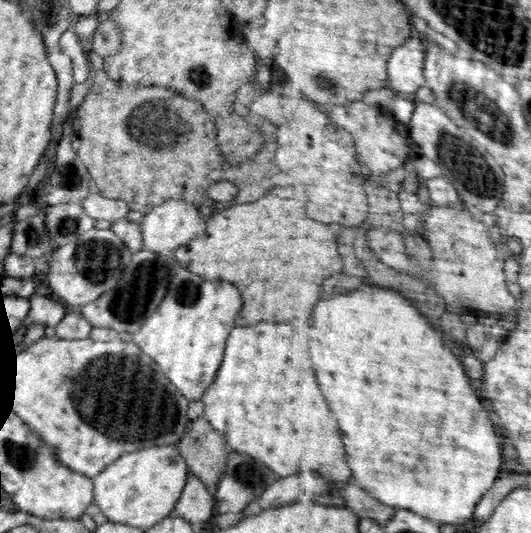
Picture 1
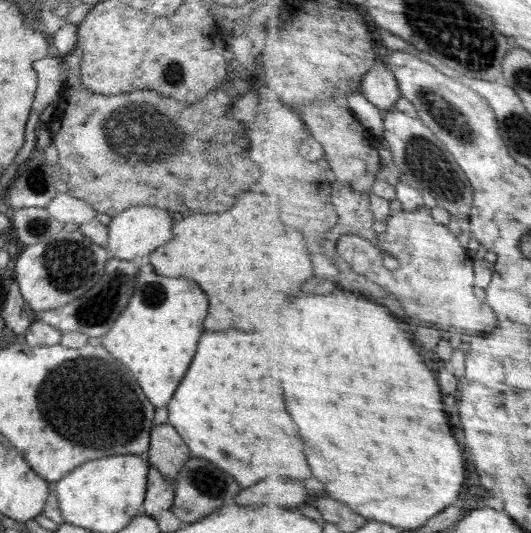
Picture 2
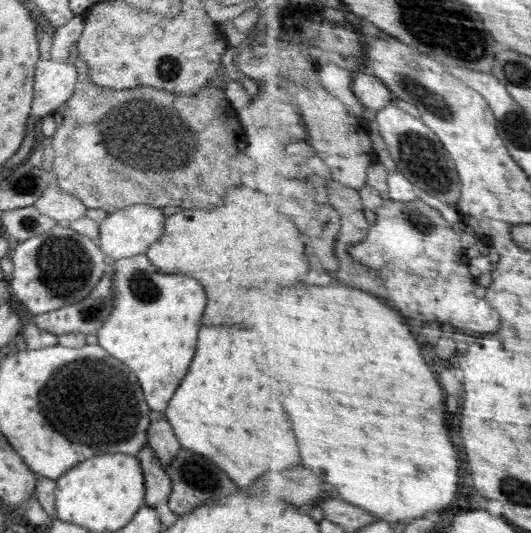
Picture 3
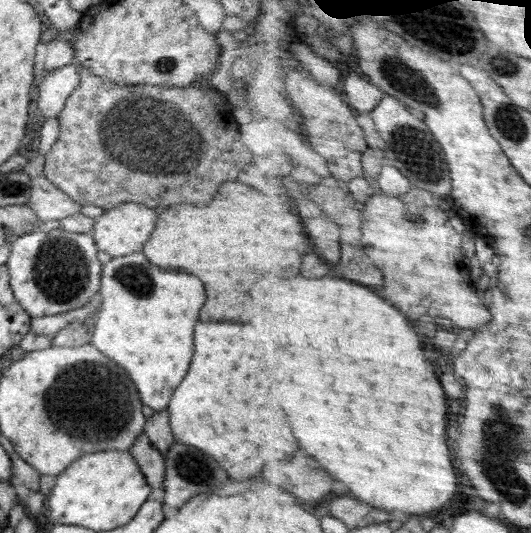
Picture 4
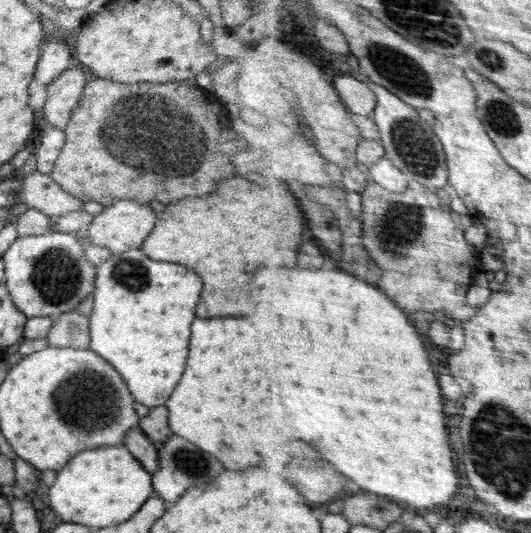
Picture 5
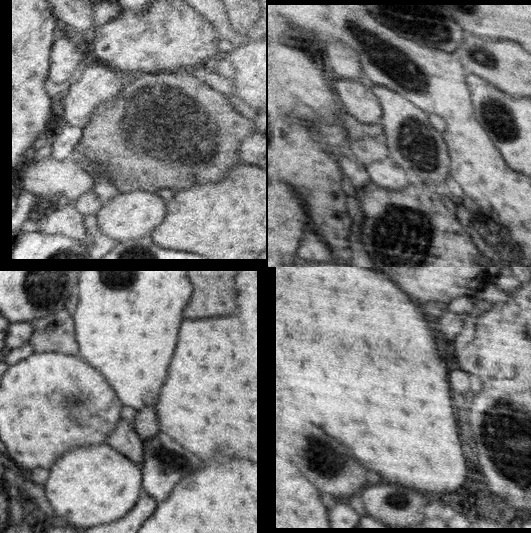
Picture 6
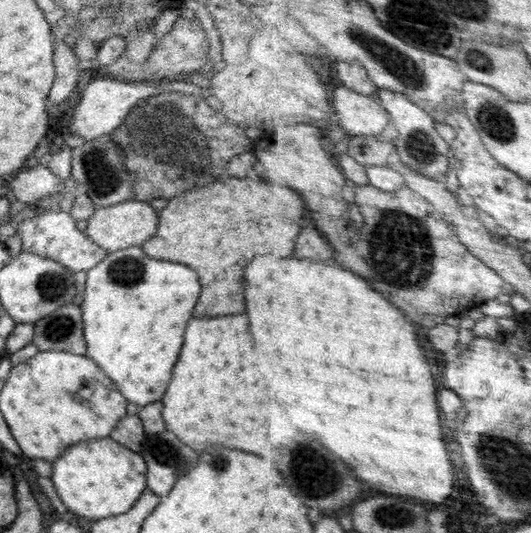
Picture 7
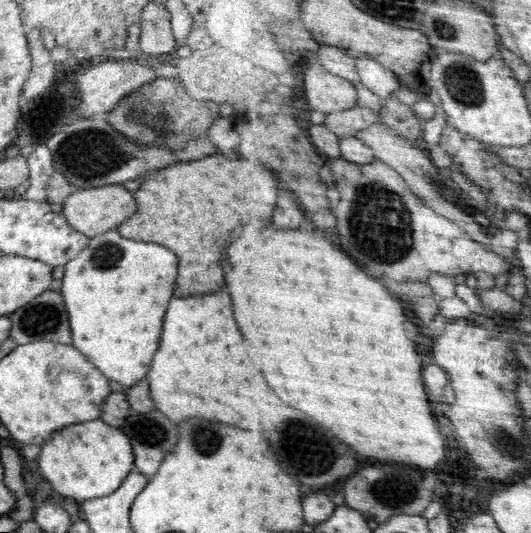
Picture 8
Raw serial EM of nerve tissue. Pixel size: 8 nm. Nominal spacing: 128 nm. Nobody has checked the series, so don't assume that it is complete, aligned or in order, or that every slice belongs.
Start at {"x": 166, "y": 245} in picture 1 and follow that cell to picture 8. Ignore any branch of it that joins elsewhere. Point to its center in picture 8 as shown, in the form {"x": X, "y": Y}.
{"x": 93, "y": 212}

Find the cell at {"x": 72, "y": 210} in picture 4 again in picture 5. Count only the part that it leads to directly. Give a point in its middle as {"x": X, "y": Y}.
{"x": 40, "y": 191}

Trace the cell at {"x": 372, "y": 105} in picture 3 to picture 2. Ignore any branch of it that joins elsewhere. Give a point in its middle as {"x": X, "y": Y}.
{"x": 382, "y": 86}

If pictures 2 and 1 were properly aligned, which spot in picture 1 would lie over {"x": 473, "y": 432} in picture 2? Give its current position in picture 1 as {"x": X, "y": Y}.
{"x": 504, "y": 417}

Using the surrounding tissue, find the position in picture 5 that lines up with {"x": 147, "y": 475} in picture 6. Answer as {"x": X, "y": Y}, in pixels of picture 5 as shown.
{"x": 156, "y": 471}

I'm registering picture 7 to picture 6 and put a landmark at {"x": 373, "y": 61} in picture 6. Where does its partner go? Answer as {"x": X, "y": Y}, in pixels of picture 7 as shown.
{"x": 378, "y": 68}

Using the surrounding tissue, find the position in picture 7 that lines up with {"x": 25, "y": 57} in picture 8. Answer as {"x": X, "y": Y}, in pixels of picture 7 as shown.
{"x": 53, "y": 67}

